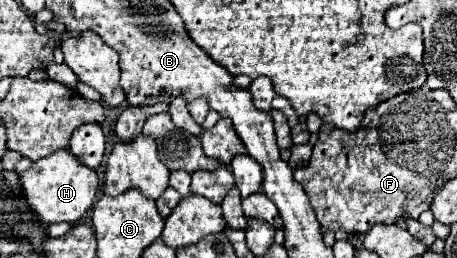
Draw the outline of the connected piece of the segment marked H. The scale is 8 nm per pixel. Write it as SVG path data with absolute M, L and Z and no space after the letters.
M57 150L47 158L33 162L33 166L21 174L21 186L31 210L37 214L39 220L47 224L55 222L73 224L79 218L83 218L83 214L93 206L97 198L99 178L95 170L85 168L85 164L81 164L77 156L73 156L69 150Z

